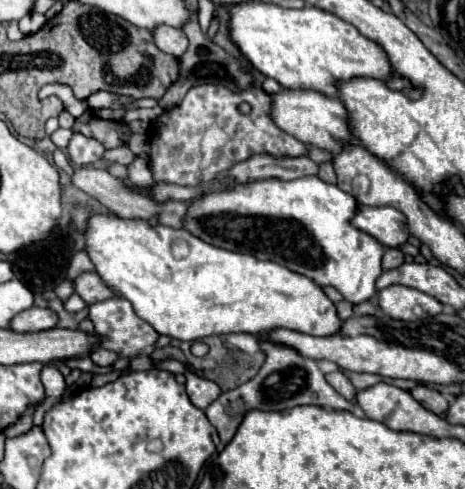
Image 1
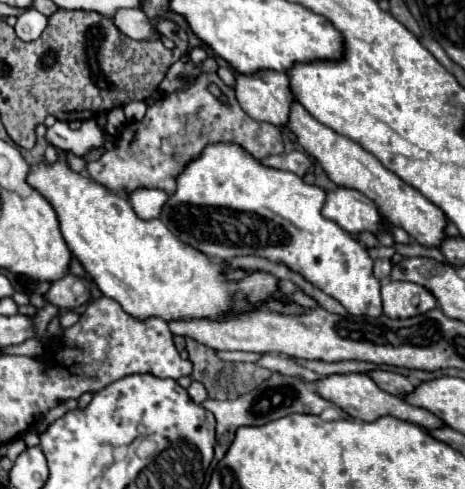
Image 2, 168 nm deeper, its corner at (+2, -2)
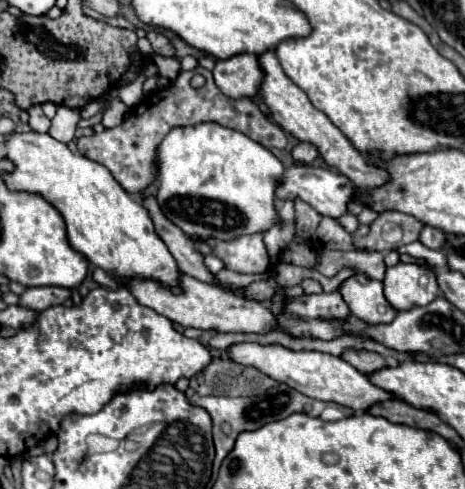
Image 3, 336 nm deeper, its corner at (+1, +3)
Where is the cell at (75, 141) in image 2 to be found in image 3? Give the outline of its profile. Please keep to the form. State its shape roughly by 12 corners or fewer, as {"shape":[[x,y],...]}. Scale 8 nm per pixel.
{"shape":[[41,105],[29,109],[31,129],[47,133],[51,121],[43,115]]}

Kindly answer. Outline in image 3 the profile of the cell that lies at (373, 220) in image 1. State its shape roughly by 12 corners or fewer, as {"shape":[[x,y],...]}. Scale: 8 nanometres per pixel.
{"shape":[[285,169],[279,199],[323,217],[349,213],[353,183],[331,169]]}

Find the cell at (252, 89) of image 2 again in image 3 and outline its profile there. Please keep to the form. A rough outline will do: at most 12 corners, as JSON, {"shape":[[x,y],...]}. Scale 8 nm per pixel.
{"shape":[[257,55],[217,61],[217,87],[231,99],[259,99]]}

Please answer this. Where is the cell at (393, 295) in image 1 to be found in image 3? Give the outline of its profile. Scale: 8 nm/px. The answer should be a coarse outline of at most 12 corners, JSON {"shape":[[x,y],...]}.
{"shape":[[409,263],[387,267],[385,299],[395,311],[429,305],[435,273]]}

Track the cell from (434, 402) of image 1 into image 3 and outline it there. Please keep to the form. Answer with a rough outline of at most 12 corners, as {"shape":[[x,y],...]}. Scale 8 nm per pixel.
{"shape":[[345,351],[341,357],[365,375],[387,363],[369,351]]}

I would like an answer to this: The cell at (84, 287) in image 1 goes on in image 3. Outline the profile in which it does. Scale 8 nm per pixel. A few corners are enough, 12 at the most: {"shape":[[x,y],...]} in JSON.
{"shape":[[27,287],[21,305],[43,311],[71,297],[65,287]]}

